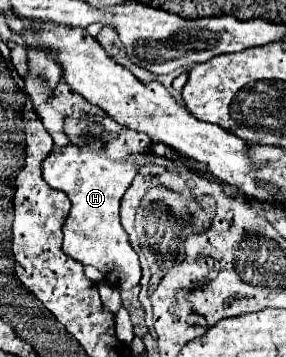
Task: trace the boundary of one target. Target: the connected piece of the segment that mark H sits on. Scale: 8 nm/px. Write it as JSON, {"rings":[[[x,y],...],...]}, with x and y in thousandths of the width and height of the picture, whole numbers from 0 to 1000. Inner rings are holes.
{"rings":[[[185,409],[178,431],[150,448],[150,499],[192,527],[220,532],[248,560],[248,594],[220,627],[220,706],[297,739],[360,762],[367,790],[409,812],[458,812],[493,784],[493,745],[479,706],[458,695],[444,650],[416,622],[416,566],[437,532],[458,521],[486,471],[507,459],[577,465],[598,482],[682,482],[724,504],[752,504],[738,487],[703,482],[640,437],[591,448],[542,431],[465,431],[451,448],[388,448],[367,431],[297,415],[297,409]]]}

